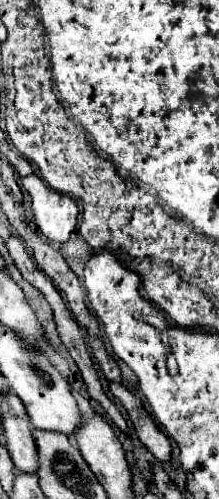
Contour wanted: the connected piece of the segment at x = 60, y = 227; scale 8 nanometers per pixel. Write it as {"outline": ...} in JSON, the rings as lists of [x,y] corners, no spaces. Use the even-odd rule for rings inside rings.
{"outline":[[[37,175],[21,179],[23,187],[33,199],[33,213],[37,227],[51,241],[65,243],[77,225],[79,209],[67,195],[51,191]]]}

